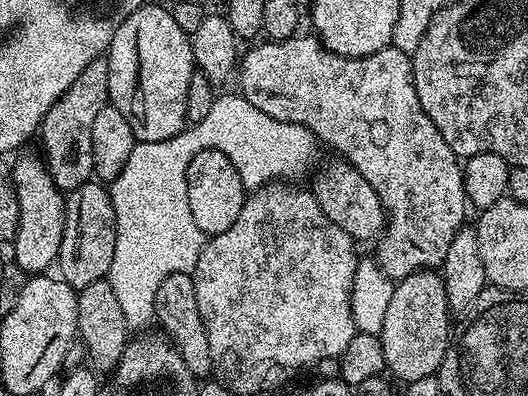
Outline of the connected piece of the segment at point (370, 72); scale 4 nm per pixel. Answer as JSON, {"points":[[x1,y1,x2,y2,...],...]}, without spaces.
{"points":[[294,36,282,42,265,40,262,41,262,46,253,46,246,54,244,51,239,58,240,93,248,102,255,104,255,108,259,108,259,112,267,112,267,116,275,116,275,120,293,122,296,126,306,126,324,145,326,142,327,145,334,146,341,153,338,155,344,156,365,177,367,184,371,184,371,188,375,188,375,192,385,209,387,219,387,225,376,243,376,246,378,246,375,261,381,265,382,272,388,278,400,280,417,270,432,270,440,267,447,256,447,248,451,248,451,240,455,236,455,232,462,229,464,222,461,221,465,218,465,210,467,211,463,166,457,154,451,152,451,148,447,148,447,140,443,140,443,136,439,136,439,128,435,128,435,124,431,124,431,116,427,116,427,112,423,112,423,104,419,104,419,96,415,92,415,84,413,83,413,63,410,55,397,50,390,44,387,48,383,48,371,56,348,58,331,52,315,36,301,37]]}

